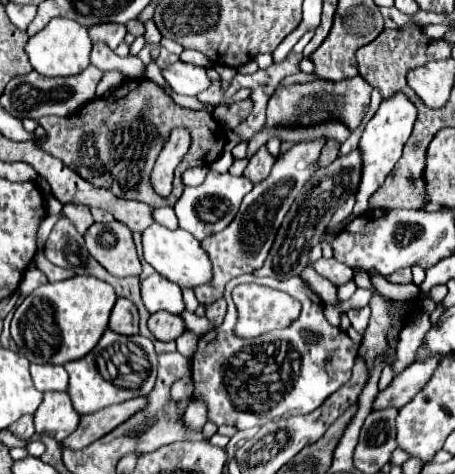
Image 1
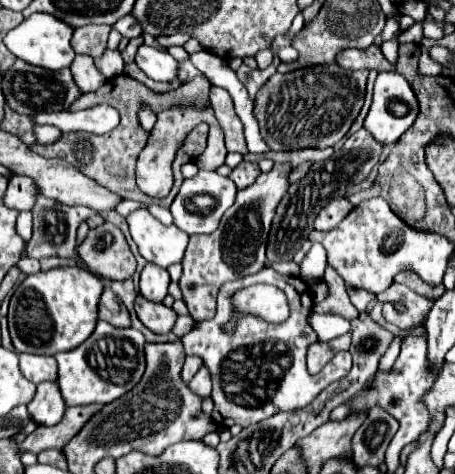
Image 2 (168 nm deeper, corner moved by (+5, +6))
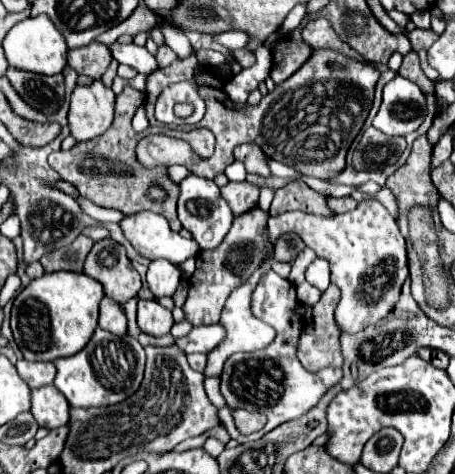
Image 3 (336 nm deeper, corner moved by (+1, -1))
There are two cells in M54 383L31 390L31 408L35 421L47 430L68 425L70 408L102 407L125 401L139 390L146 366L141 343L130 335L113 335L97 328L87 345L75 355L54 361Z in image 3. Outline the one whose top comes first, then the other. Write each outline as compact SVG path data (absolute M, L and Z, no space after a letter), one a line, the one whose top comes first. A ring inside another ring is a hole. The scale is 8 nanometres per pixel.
M97 328L94 336L87 342L87 345L80 349L75 355L61 357L54 361L56 374L53 386L65 396L70 408L102 407L116 405L125 401L130 395L139 390L146 366L146 353L141 343L130 335L113 335L109 331Z
M53 384L31 390L30 412L40 427L47 430L69 424L69 402Z

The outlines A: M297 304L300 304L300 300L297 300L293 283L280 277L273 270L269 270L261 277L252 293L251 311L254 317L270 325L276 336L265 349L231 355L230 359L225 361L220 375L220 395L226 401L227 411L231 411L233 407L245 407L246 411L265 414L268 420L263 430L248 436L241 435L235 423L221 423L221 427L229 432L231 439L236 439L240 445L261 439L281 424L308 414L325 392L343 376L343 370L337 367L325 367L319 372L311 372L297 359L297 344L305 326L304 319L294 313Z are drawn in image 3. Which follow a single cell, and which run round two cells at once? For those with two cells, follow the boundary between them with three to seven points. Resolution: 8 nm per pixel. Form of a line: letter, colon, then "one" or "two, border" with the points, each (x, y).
A: one

